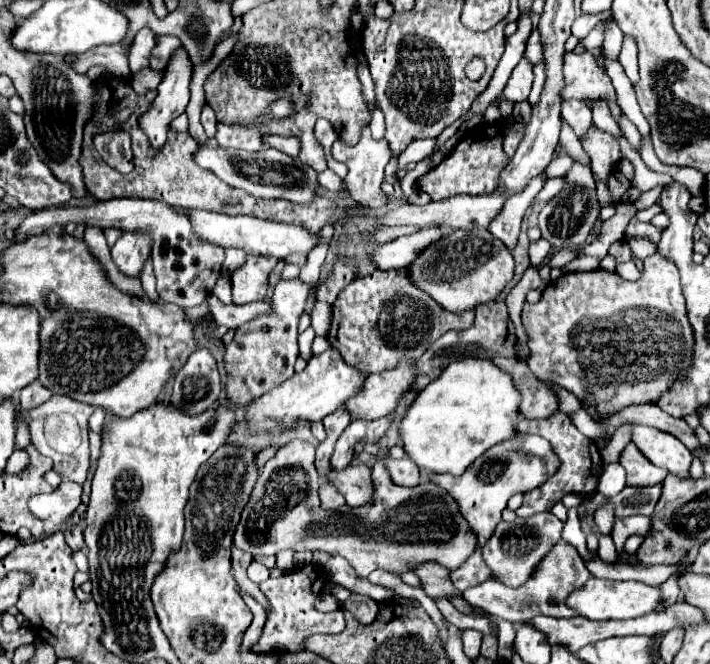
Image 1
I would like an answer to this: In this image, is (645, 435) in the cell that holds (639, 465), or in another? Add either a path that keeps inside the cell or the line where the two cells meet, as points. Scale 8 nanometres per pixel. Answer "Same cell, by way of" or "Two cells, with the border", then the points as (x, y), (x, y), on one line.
Two cells, with the border (630, 442), (634, 442), (637, 445), (641, 454), (646, 456), (649, 462), (662, 469), (667, 469), (668, 473)

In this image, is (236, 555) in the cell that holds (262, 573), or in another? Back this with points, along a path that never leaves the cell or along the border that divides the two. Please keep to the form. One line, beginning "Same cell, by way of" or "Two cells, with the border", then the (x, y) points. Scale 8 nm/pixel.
Two cells, with the border (254, 560), (249, 564), (247, 576), (255, 584), (259, 585)

